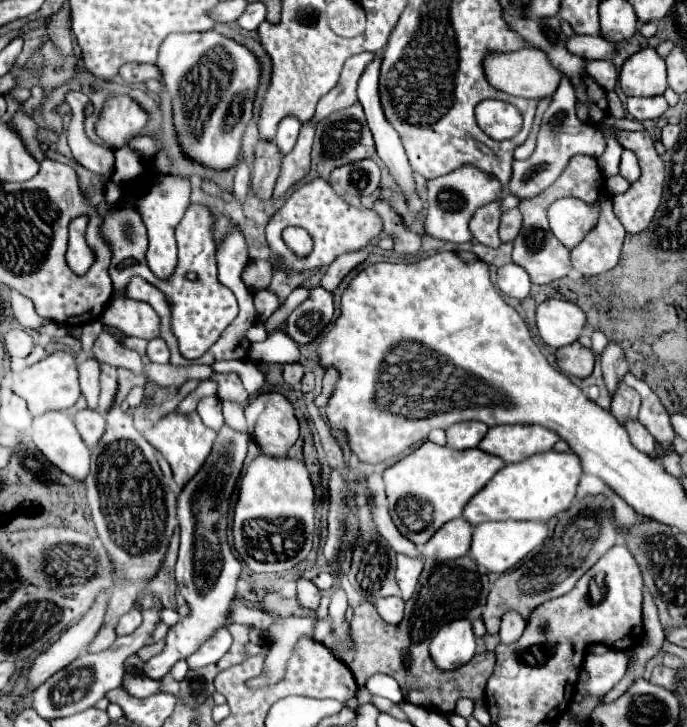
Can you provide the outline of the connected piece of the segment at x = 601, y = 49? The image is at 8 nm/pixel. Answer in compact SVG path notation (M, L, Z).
M569 36L567 38L567 48L571 54L583 56L587 60L599 60L599 58L609 58L615 54L615 46L601 36Z

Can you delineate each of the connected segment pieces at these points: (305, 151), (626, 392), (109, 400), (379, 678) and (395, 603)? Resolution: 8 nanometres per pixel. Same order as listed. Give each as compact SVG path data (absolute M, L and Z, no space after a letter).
M305 122L301 132L299 132L299 140L295 144L295 148L283 158L281 164L281 174L277 178L277 186L273 190L273 198L283 198L283 194L297 184L303 176L307 176L309 172L309 154L311 154L311 146L313 146L313 136L315 136L315 126L311 122Z
M621 384L619 390L617 390L617 394L613 396L613 402L611 402L611 414L613 414L615 418L619 418L619 424L625 426L627 420L637 418L639 404L641 404L639 394L637 394L633 388L629 388L627 384Z
M101 364L101 394L97 406L99 414L105 414L111 408L115 394L117 394L117 368L109 364Z
M375 674L367 680L365 688L371 692L371 694L377 694L377 696L383 696L383 698L389 698L391 702L399 704L403 700L401 696L401 690L399 690L399 684L387 676L387 674Z
M389 596L389 598L379 598L375 602L381 618L387 622L387 624L399 624L401 618L403 618L403 608L405 608L405 602L403 598L399 596Z

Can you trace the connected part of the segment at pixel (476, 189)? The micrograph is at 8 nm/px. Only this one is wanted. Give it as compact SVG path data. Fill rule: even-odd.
M463 166L457 168L455 172L449 172L445 176L433 178L427 184L427 214L425 214L425 224L423 230L427 236L443 240L443 242L455 242L455 244L463 244L463 242L471 242L473 236L467 228L473 212L485 204L489 204L491 200L495 200L501 192L501 182L491 176L481 172L479 168L471 168L471 166Z

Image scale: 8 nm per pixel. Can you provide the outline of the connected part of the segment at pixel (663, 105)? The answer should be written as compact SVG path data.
M653 96L653 98L627 98L627 112L635 120L655 120L665 114L669 108L663 96Z

